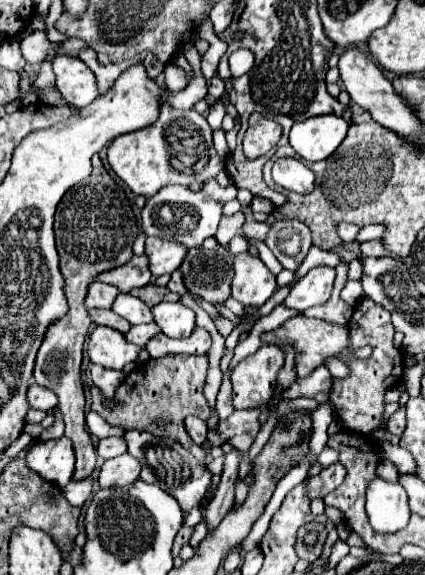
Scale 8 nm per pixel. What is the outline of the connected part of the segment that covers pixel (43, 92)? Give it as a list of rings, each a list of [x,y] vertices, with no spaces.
[[[45,60],[41,64],[41,70],[37,74],[37,78],[33,80],[31,84],[33,88],[37,88],[37,98],[41,102],[47,102],[47,104],[53,104],[53,106],[61,106],[61,104],[67,104],[63,102],[61,94],[57,92],[57,86],[55,86],[55,74],[51,70],[51,60]]]

